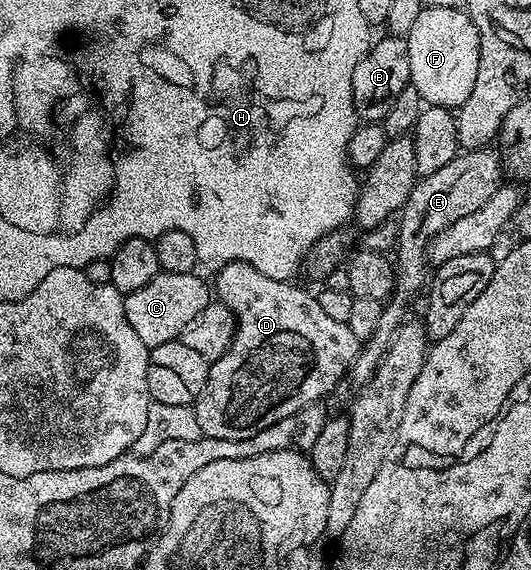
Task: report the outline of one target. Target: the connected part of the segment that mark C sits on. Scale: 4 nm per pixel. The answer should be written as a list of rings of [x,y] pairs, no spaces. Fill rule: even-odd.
[[[159,271],[152,279],[152,283],[144,283],[140,291],[125,294],[124,311],[128,315],[128,323],[132,323],[132,331],[136,331],[140,343],[144,343],[147,349],[152,350],[160,343],[179,340],[182,332],[188,327],[188,323],[192,323],[192,319],[196,319],[196,315],[200,315],[200,311],[204,311],[204,307],[211,301],[211,286],[207,282],[205,285],[198,276],[197,272],[164,273]]]

